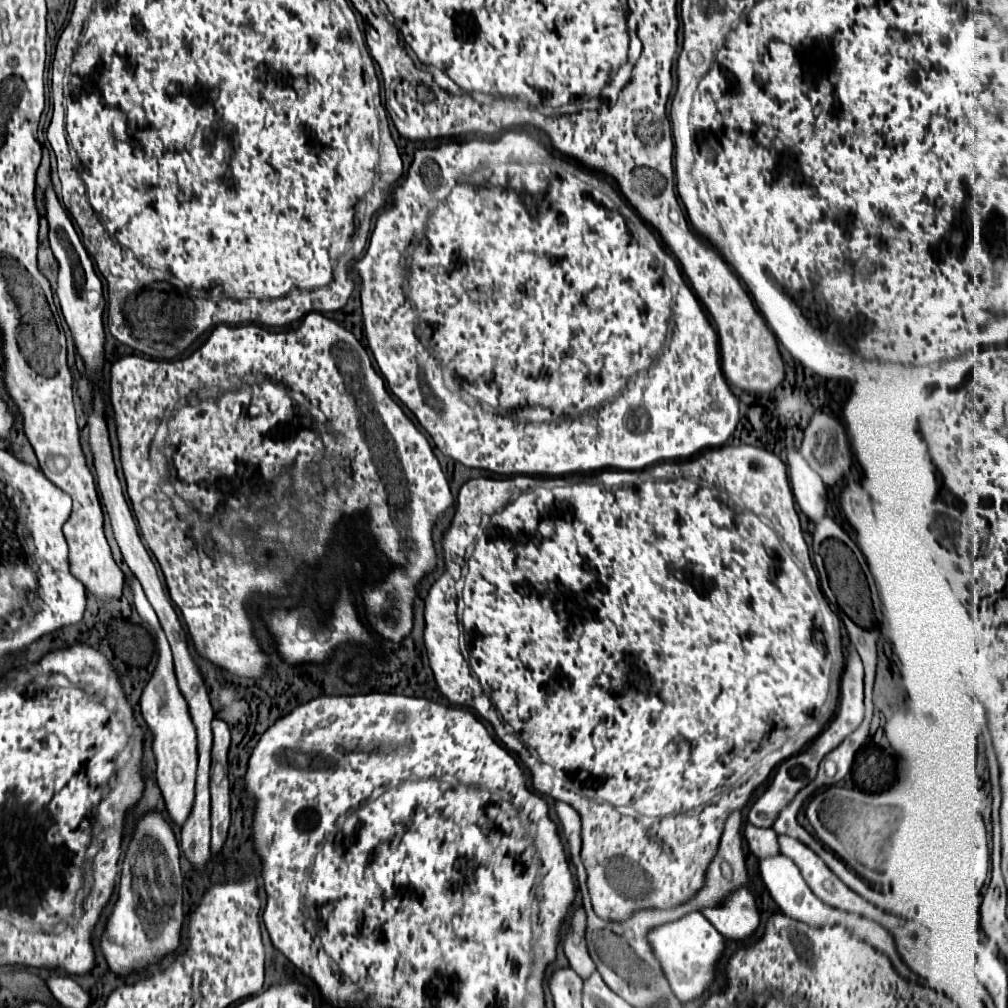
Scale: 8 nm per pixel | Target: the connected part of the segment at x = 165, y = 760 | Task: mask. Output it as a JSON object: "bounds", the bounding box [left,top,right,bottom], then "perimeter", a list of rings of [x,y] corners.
{"bounds":[129,578,197,828],"perimeter":[[[133,578],[129,582],[133,596],[135,596],[135,608],[139,612],[139,616],[151,624],[151,628],[157,632],[157,650],[159,650],[159,662],[157,668],[151,676],[151,680],[147,682],[143,694],[141,694],[141,714],[149,726],[149,730],[153,732],[153,752],[157,758],[157,784],[163,792],[165,798],[165,806],[167,812],[171,816],[171,820],[181,828],[193,808],[193,800],[195,800],[195,774],[197,774],[197,732],[193,728],[193,720],[189,714],[189,706],[177,686],[177,676],[175,676],[175,666],[173,666],[173,656],[171,656],[171,648],[165,640],[165,634],[159,628],[159,620],[155,616],[155,610],[151,608],[151,604],[147,602],[141,584]]]}

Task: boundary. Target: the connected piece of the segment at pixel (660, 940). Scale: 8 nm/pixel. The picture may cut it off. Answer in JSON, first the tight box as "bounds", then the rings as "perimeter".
{"bounds":[649,912,725,1002],"perimeter":[[[691,912],[689,916],[683,916],[673,924],[657,926],[649,932],[649,942],[679,1000],[691,1002],[701,998],[709,990],[715,980],[717,962],[725,952],[725,938],[701,912]]]}

